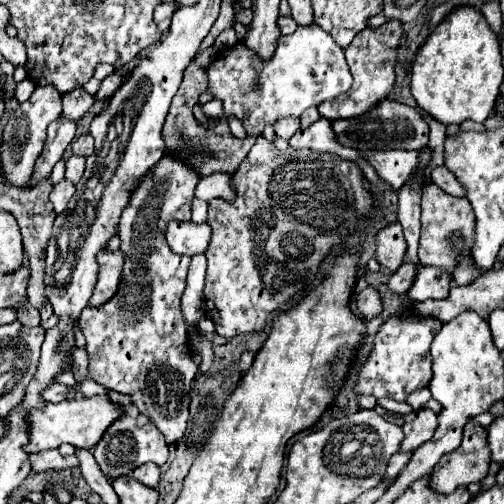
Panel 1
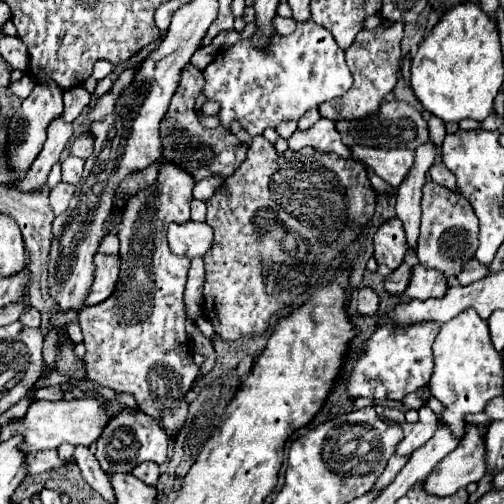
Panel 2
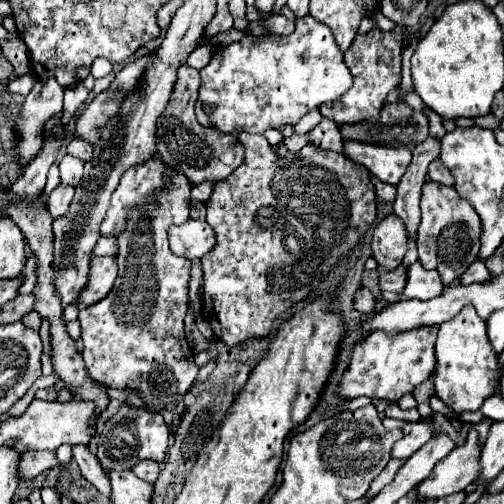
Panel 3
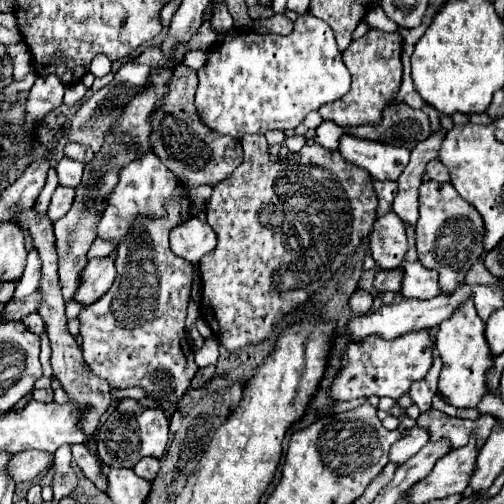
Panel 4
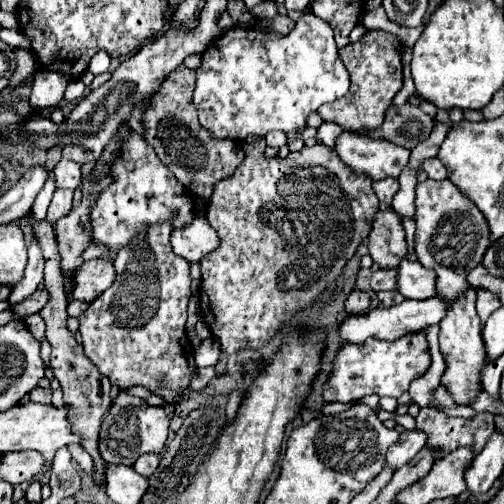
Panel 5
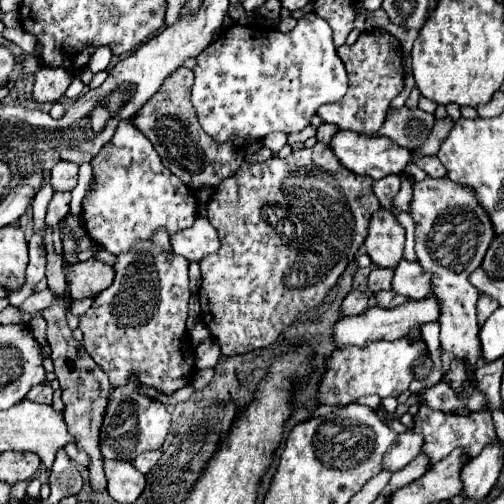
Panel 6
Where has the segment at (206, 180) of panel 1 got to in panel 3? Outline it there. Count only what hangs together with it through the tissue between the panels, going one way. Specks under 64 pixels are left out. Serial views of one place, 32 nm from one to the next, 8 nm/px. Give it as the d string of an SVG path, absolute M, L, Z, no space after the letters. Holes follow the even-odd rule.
M202 182L202 184L196 184L196 186L192 188L192 198L200 200L200 202L206 202L206 200L210 198L212 190L214 190L214 184L216 184L216 182Z

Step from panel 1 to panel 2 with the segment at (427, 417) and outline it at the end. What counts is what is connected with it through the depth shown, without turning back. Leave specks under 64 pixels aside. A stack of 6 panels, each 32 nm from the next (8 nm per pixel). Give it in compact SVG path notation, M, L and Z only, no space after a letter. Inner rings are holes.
M428 407L418 410L419 418L416 423L400 423L404 439L398 444L398 454L410 456L412 452L432 438L438 428L438 416Z

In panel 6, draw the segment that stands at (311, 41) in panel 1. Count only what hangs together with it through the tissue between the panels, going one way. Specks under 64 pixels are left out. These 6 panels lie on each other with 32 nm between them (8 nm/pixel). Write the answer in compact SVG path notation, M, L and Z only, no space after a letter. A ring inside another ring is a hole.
M314 12L304 14L296 28L288 34L240 24L224 28L220 38L198 56L194 76L196 80L192 86L192 104L198 112L200 126L216 142L234 142L236 146L246 144L248 136L260 138L270 132L302 132L310 124L310 116L316 114L322 104L340 100L348 90L346 68L336 54L332 28Z

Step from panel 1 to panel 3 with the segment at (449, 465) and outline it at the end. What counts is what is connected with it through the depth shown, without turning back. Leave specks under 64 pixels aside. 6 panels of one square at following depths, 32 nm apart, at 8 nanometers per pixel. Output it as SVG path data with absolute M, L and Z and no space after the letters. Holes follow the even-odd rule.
M470 428L466 442L462 446L456 446L446 458L442 458L434 466L432 474L416 486L418 494L422 498L442 498L464 490L482 472L480 452L482 446L478 442L478 432L476 428Z

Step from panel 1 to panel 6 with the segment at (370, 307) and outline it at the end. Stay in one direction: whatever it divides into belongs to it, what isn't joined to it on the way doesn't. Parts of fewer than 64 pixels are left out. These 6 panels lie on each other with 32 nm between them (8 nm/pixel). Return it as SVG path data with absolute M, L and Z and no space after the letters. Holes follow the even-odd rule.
M352 290L342 302L342 312L346 312L346 316L362 314L366 308L368 308L368 294L358 290Z

